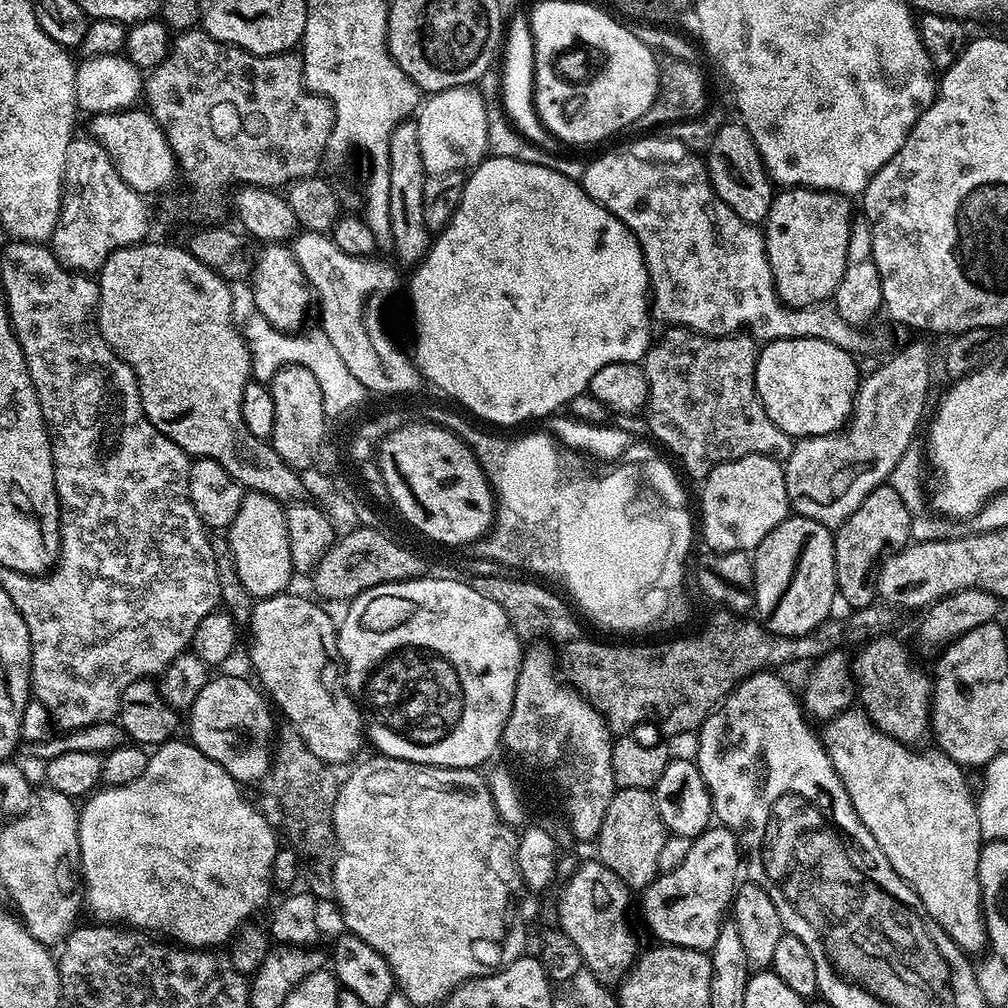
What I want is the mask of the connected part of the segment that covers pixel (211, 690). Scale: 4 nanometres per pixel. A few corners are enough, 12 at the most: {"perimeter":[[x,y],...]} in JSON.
{"perimeter":[[240,676],[209,679],[191,743],[244,786],[271,773],[273,709]]}

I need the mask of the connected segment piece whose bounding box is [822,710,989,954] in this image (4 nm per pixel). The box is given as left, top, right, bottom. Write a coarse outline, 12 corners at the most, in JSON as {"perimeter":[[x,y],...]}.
{"perimeter":[[863,710],[823,725],[862,826],[965,954],[989,947],[978,800]]}

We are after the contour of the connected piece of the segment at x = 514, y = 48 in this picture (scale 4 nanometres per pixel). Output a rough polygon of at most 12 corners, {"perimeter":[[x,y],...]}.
{"perimeter":[[516,12],[502,46],[501,107],[547,152],[560,142],[535,105],[531,17]]}

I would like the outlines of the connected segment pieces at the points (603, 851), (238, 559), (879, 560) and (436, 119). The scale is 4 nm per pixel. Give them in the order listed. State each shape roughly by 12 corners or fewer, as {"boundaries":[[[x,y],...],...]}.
{"boundaries":[[[621,788],[595,855],[643,890],[660,872],[666,829],[655,795]],[[245,491],[226,547],[253,598],[294,577],[284,510]],[[885,482],[835,529],[836,590],[877,599],[880,565],[913,539],[913,513]],[[433,92],[415,121],[428,175],[489,155],[488,100]]]}

